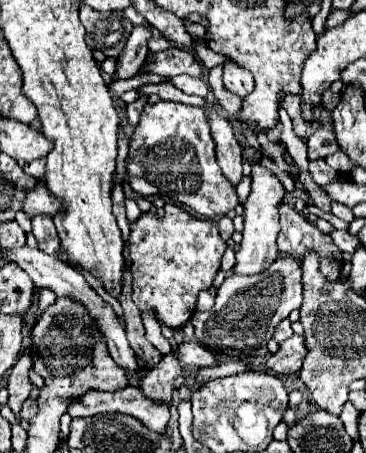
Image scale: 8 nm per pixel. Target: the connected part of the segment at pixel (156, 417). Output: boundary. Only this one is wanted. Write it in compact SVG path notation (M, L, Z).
M125 386L117 392L89 390L81 398L69 404L68 414L72 418L89 417L103 413L129 414L141 420L149 430L165 434L169 422L169 408L155 404L141 390Z

